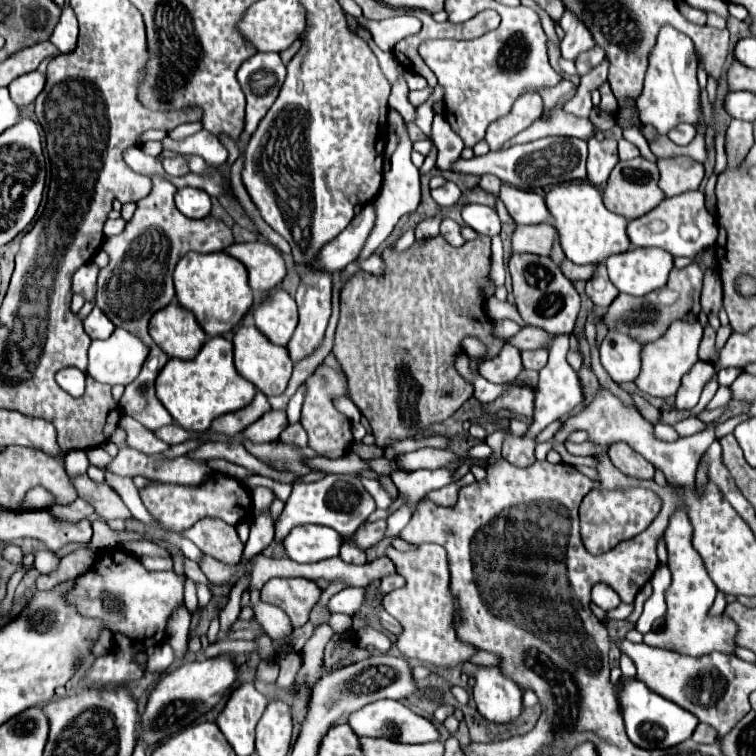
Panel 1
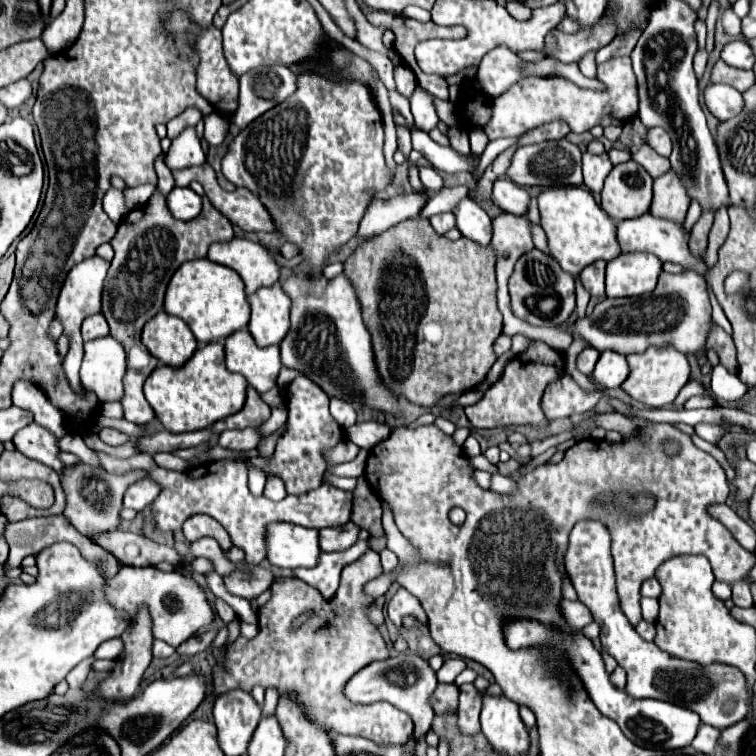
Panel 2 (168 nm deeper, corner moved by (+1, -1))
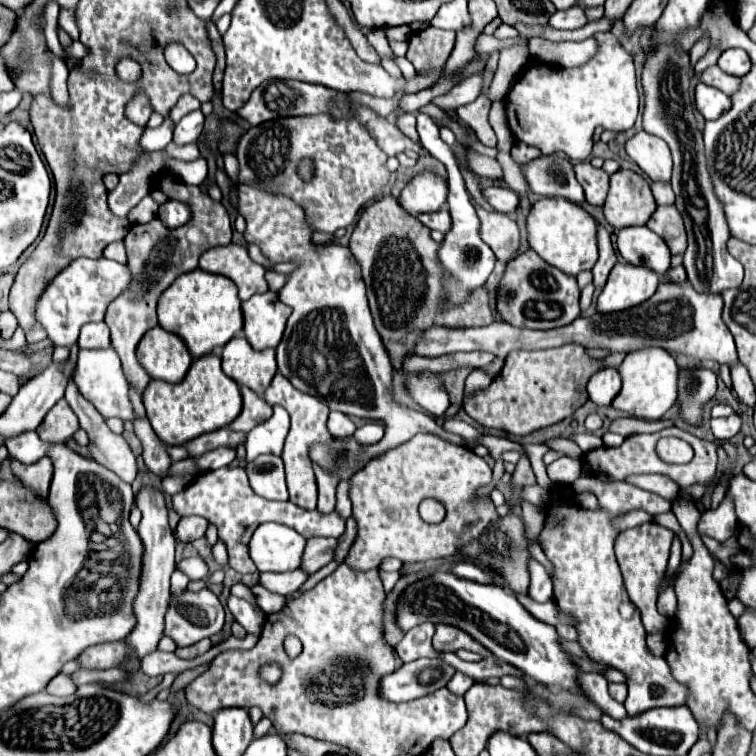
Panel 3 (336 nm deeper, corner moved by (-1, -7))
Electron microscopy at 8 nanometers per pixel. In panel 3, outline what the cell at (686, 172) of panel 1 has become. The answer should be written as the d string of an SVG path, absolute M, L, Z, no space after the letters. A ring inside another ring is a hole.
M675 204L657 206L657 210L651 216L651 220L647 222L647 226L667 242L667 246L671 248L671 254L683 254L685 252L685 248L687 248L685 226L683 226L683 218L681 218Z

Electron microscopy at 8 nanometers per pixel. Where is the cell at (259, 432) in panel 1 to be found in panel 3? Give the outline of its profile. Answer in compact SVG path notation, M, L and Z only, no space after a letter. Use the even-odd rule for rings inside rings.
M221 446L221 448L215 448L215 450L211 450L203 456L195 456L195 458L199 462L201 472L207 472L207 470L217 470L221 466L229 466L237 458L237 452L235 452L235 448Z

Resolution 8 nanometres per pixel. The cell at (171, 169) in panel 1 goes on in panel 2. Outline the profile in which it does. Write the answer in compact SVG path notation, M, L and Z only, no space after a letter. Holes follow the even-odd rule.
M187 126L179 136L171 140L167 166L171 170L179 170L179 168L189 168L197 164L205 164L205 154L201 150L195 126Z

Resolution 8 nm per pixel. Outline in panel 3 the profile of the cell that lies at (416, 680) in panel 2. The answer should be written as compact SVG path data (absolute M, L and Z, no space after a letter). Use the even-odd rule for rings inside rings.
M419 658L385 674L379 682L379 696L389 702L411 702L439 690L453 674L455 668L443 662L439 664L439 660Z

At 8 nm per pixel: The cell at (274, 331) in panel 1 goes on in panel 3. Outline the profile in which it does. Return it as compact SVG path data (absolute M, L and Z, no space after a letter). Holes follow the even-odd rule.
M277 292L255 294L241 304L245 318L245 338L255 350L275 348L281 342L285 322L291 314L291 308L279 302Z

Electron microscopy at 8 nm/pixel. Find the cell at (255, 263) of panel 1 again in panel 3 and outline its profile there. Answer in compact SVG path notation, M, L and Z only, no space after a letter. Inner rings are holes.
M227 244L207 250L199 258L199 268L205 272L221 274L231 278L239 288L239 298L247 300L253 294L263 294L269 290L265 280L265 268L249 258L245 246Z

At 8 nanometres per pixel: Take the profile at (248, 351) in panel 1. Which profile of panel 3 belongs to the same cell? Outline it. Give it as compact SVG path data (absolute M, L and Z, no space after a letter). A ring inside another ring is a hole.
M235 336L223 348L223 372L239 386L247 386L263 396L263 390L277 374L275 350L251 350L247 338Z

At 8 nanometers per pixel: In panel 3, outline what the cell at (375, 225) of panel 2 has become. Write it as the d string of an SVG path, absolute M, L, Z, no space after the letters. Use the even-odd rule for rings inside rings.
M433 172L417 174L399 196L399 206L413 216L437 212L447 200L447 182Z

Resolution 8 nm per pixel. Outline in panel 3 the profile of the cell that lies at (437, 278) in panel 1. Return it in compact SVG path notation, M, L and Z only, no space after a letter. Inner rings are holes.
M383 196L365 208L353 230L349 250L363 270L369 308L383 346L395 370L403 370L403 360L413 356L413 348L431 326L475 328L495 322L489 306L487 286L477 288L459 306L445 306L449 298L451 274L439 262L439 244L431 238L427 226L415 216L403 212L395 196Z

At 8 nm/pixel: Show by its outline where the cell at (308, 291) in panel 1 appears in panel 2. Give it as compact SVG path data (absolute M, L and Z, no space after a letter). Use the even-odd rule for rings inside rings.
M299 74L297 76L297 92L293 96L289 96L285 102L277 104L275 108L271 108L269 112L265 112L257 120L253 120L247 128L243 128L233 138L233 142L229 144L229 150L223 156L223 160L221 160L221 168L223 168L223 176L229 182L233 182L235 186L245 186L255 196L261 198L261 202L267 206L267 210L271 212L273 220L277 222L279 232L289 242L293 242L293 244L297 244L301 248L301 254L305 256L303 262L309 266L307 274L321 274L323 272L323 266L327 264L329 254L333 254L341 244L349 242L357 234L361 216L365 214L365 208L371 202L371 198L377 192L385 190L389 186L389 182L391 182L391 172L387 172L387 164L385 164L385 156L383 156L383 124L381 124L381 114L377 110L377 104L373 102L371 92L363 84L359 84L359 82L337 84L337 82L331 82L331 80L327 80L323 76L317 76L317 74Z

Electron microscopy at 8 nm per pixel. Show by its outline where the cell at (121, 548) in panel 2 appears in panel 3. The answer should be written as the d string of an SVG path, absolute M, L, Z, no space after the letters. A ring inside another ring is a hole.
M199 556L183 558L181 562L177 562L177 570L187 574L189 580L203 580L207 576L207 564Z

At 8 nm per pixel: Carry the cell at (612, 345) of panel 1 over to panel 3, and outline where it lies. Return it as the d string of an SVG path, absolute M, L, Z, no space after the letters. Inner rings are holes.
M603 368L603 370L597 370L589 382L587 382L587 392L589 392L589 398L599 404L599 406L605 406L605 404L611 404L613 398L619 394L621 390L621 378L619 378L619 370L617 368Z

